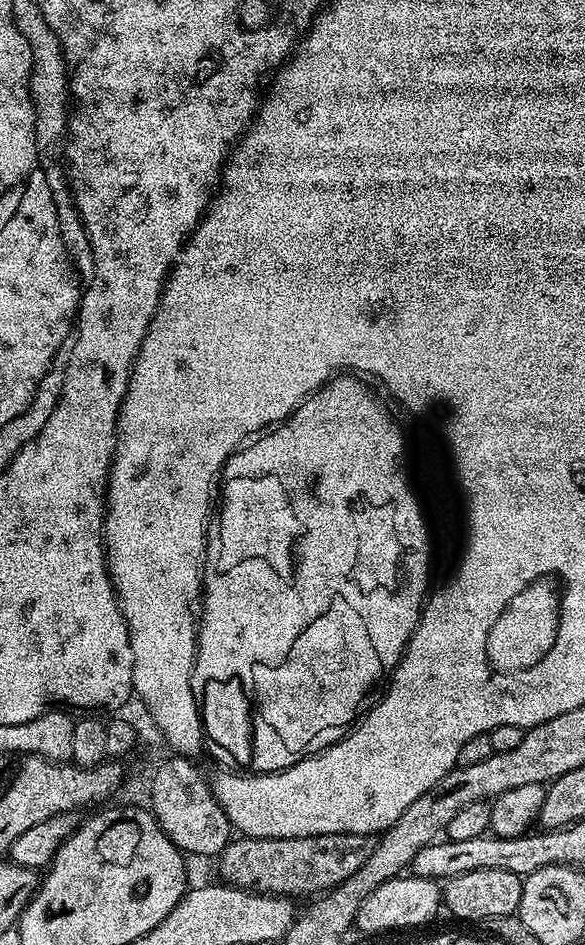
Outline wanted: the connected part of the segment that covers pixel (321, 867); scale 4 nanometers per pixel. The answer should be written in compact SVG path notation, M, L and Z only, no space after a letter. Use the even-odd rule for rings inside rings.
M318 834L306 838L233 839L218 857L220 872L234 888L262 892L274 896L315 897L338 887L354 870L358 870L374 854L376 836L362 834Z

